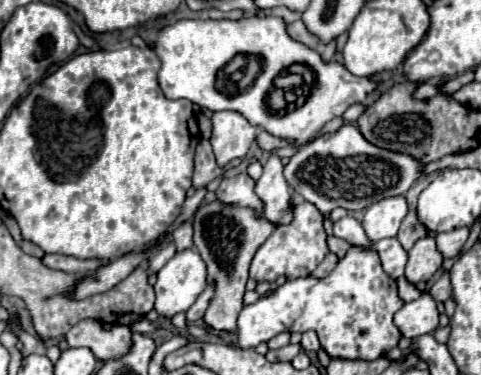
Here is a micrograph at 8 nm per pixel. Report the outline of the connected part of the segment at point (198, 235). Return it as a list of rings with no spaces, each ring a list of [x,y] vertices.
[[[220,201],[200,205],[194,215],[194,245],[202,255],[208,267],[208,281],[216,283],[214,301],[204,315],[206,325],[218,331],[236,331],[236,319],[242,311],[242,295],[246,292],[248,267],[258,247],[274,231],[274,225],[268,219],[258,221],[254,213],[238,205],[222,205]]]

